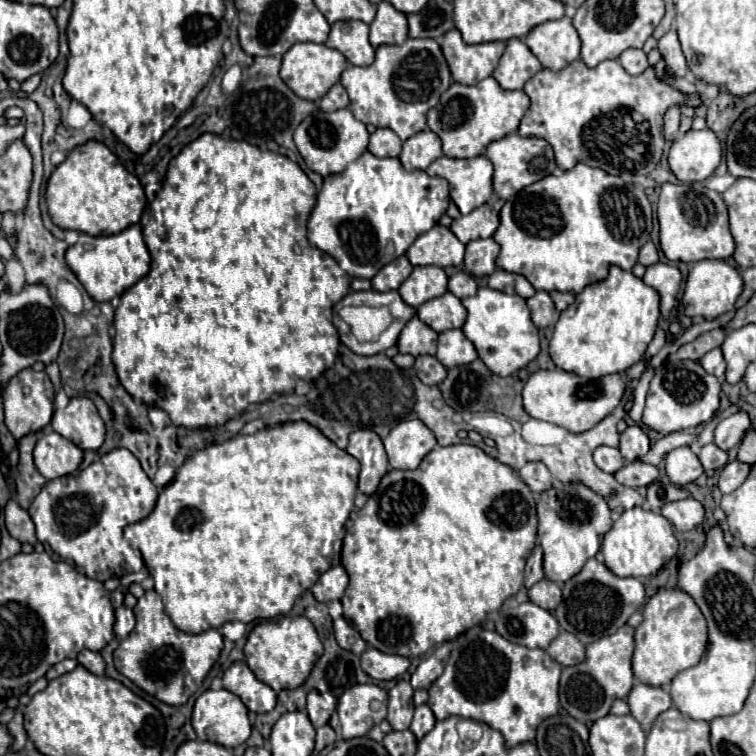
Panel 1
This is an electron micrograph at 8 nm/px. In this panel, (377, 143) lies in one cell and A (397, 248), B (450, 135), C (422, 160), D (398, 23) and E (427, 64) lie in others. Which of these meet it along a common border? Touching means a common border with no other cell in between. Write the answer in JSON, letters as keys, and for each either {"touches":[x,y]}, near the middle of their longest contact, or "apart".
{"A":{"touches":[379,156]},"B":"apart","C":{"touches":[401,149]},"D":"apart","E":{"touches":[393,131]}}

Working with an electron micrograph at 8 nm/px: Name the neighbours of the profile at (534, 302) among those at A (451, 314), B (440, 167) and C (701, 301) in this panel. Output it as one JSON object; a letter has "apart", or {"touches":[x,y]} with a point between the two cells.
{"A":"apart","B":"apart","C":"apart"}

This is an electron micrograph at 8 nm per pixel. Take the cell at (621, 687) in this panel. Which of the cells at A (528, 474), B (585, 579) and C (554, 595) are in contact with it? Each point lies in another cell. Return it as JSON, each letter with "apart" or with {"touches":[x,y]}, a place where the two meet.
{"A":"apart","B":{"touches":[605,636]},"C":"apart"}

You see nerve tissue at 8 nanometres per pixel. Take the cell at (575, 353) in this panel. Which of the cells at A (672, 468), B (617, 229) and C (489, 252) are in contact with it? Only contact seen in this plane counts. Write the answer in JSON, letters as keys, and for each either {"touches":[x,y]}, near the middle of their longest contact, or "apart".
{"A":"apart","B":{"touches":[606,276]},"C":"apart"}

